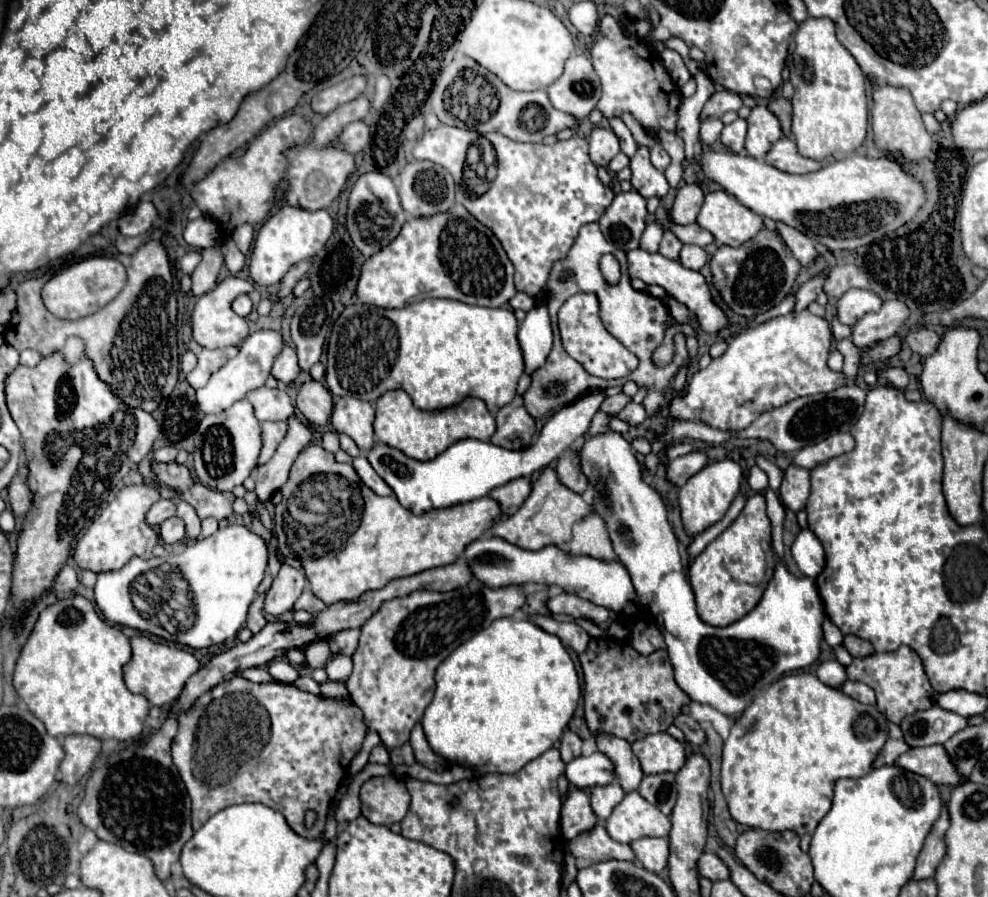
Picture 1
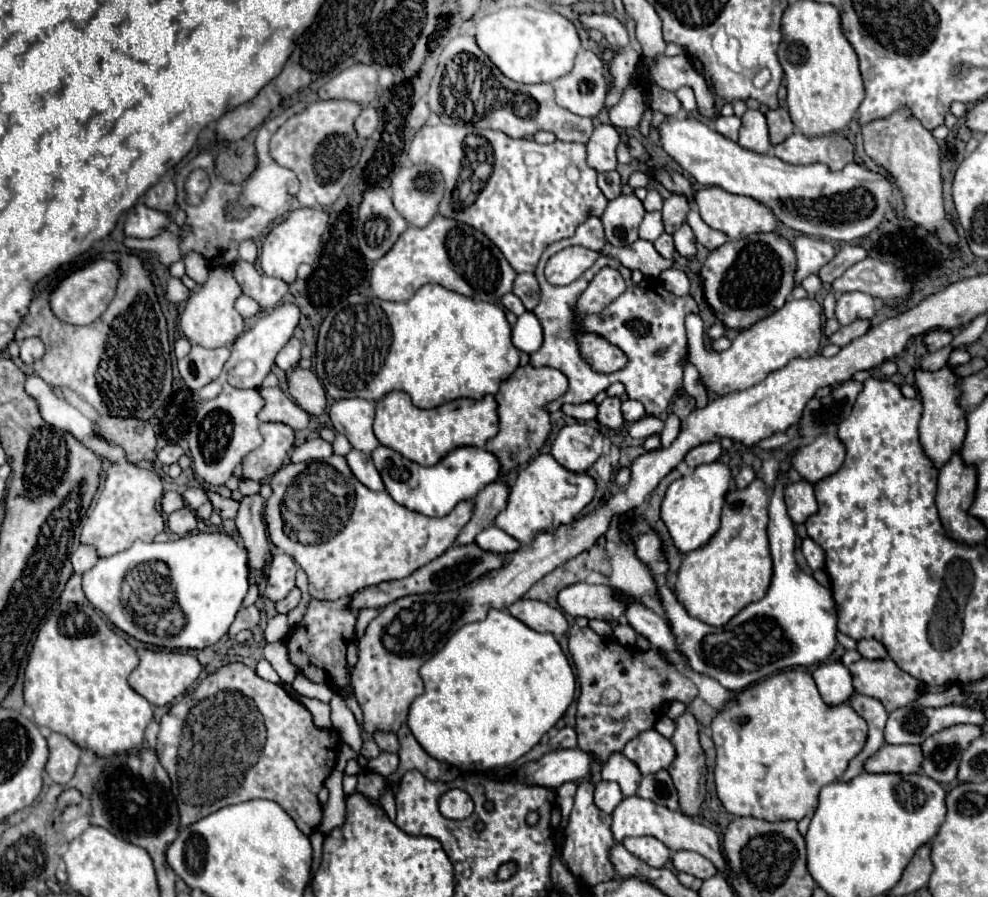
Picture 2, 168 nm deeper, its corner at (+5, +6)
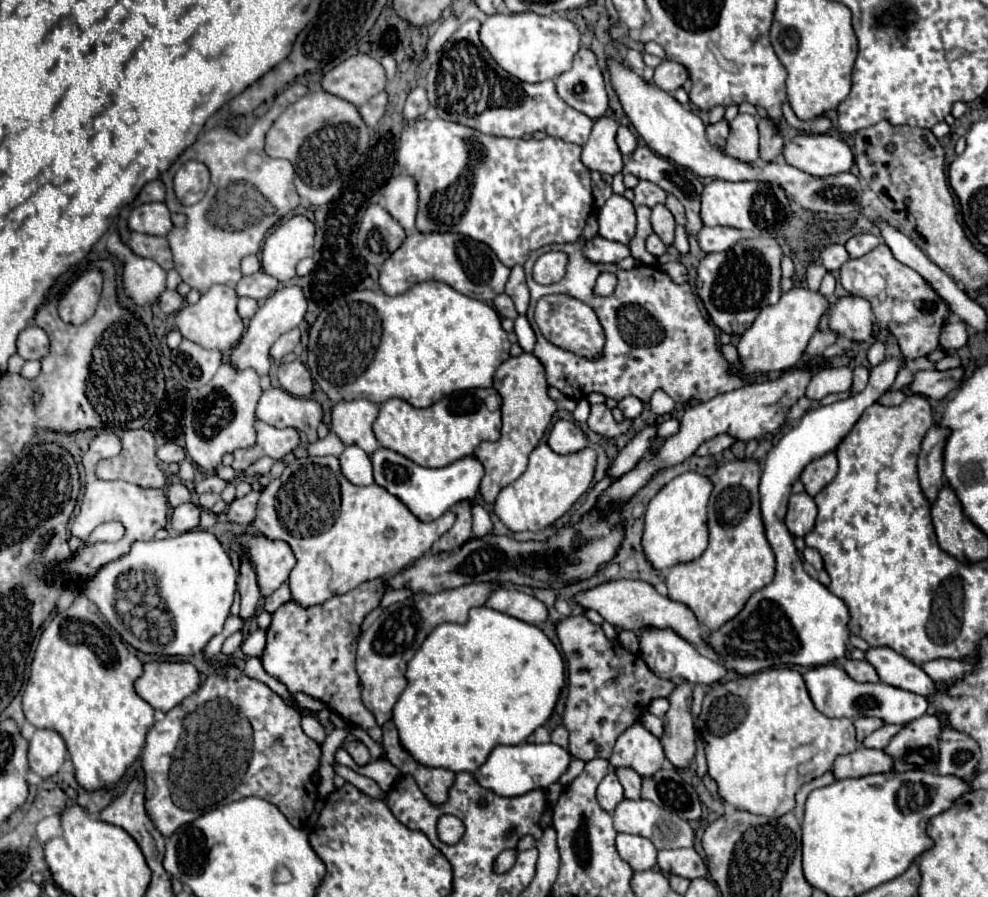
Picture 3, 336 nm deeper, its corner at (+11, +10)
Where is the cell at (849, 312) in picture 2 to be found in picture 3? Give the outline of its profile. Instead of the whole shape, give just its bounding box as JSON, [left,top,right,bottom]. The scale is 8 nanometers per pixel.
[829,296,873,342]

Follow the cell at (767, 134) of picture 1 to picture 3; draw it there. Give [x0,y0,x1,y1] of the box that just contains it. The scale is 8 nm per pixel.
[723,114,759,164]

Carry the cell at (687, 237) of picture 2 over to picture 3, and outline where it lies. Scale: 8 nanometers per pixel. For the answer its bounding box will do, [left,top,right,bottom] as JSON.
[665,194,685,224]

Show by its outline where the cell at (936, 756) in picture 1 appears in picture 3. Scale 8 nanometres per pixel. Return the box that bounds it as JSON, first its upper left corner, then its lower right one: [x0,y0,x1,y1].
[831,746,891,780]

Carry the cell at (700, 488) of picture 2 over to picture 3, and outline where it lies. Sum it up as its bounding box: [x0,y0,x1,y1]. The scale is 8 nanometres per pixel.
[641,472,713,572]

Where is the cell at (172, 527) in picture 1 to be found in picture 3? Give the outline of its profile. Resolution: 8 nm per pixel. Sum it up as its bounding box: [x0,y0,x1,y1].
[171,502,199,532]

